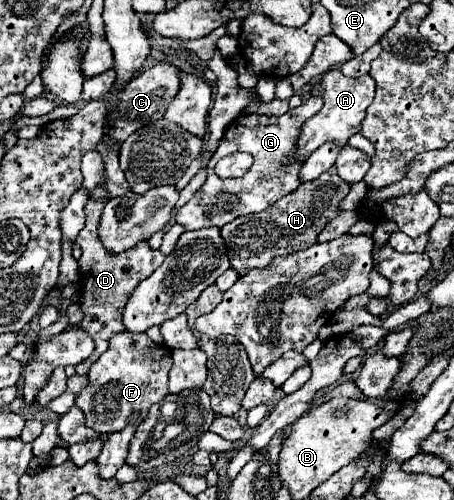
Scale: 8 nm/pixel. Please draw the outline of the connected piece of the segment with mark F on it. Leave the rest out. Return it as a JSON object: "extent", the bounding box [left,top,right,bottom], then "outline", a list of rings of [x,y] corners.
{"extent":[75,333,171,433],"outline":[[[117,333],[111,337],[109,349],[93,363],[89,371],[89,385],[79,393],[75,405],[83,411],[85,415],[85,425],[95,429],[97,433],[111,433],[111,431],[121,431],[123,425],[131,423],[131,415],[139,415],[139,423],[147,417],[149,409],[153,403],[163,401],[169,395],[167,389],[167,375],[171,369],[171,351],[165,345],[153,343],[147,333]]]}

